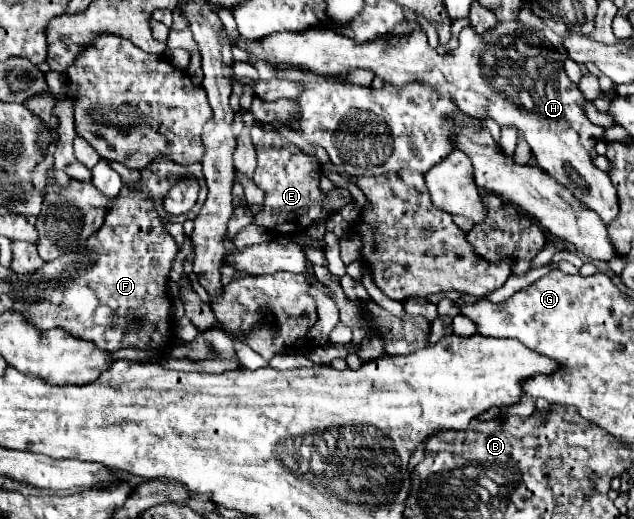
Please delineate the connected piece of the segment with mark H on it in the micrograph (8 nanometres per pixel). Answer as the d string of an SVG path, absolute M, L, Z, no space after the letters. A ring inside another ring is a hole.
M498 21L486 33L476 33L470 25L460 31L460 45L448 53L438 55L436 49L428 45L424 31L414 31L404 37L380 37L374 45L354 45L348 37L338 37L338 33L330 33L324 29L308 29L306 33L276 33L276 37L266 37L266 41L246 41L244 37L236 39L236 45L250 51L264 61L294 61L296 65L310 69L312 73L322 75L336 75L336 73L350 73L358 67L370 67L378 77L392 85L404 85L406 81L430 81L430 85L438 85L442 93L450 93L462 109L462 113L474 113L478 119L492 117L500 127L514 125L518 135L528 141L532 147L532 155L538 161L538 167L552 175L560 185L568 187L574 197L588 209L592 209L604 225L612 223L618 217L618 197L614 193L614 185L610 185L610 177L596 169L590 157L590 149L594 149L596 141L602 139L604 129L590 123L582 111L582 103L586 101L584 95L578 91L576 83L564 71L564 55L552 47L550 43L528 43L522 39L524 25L520 21Z

